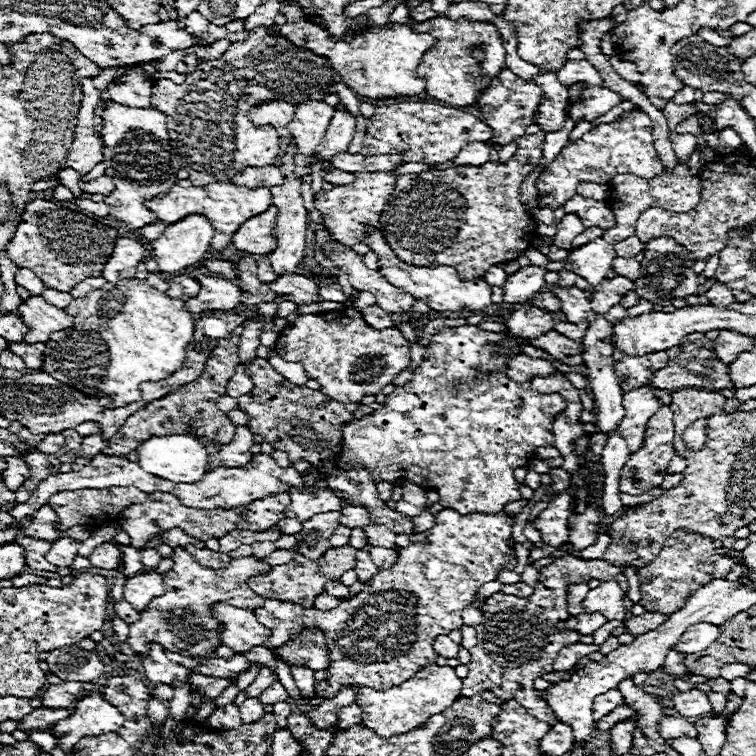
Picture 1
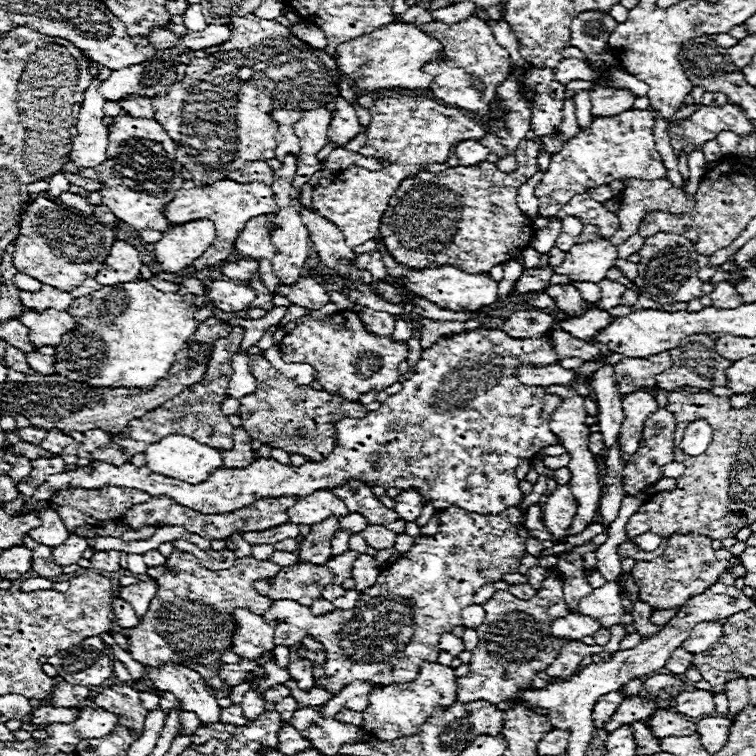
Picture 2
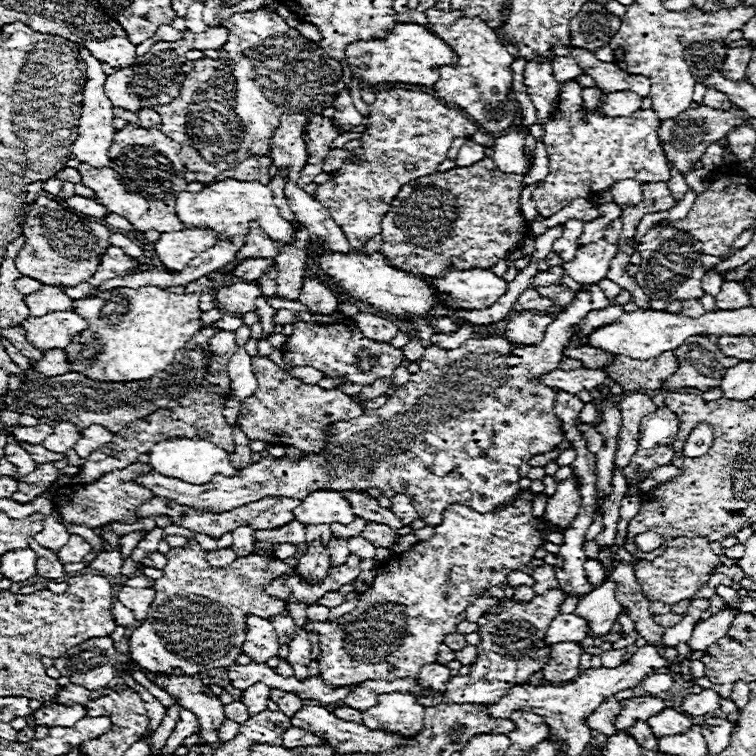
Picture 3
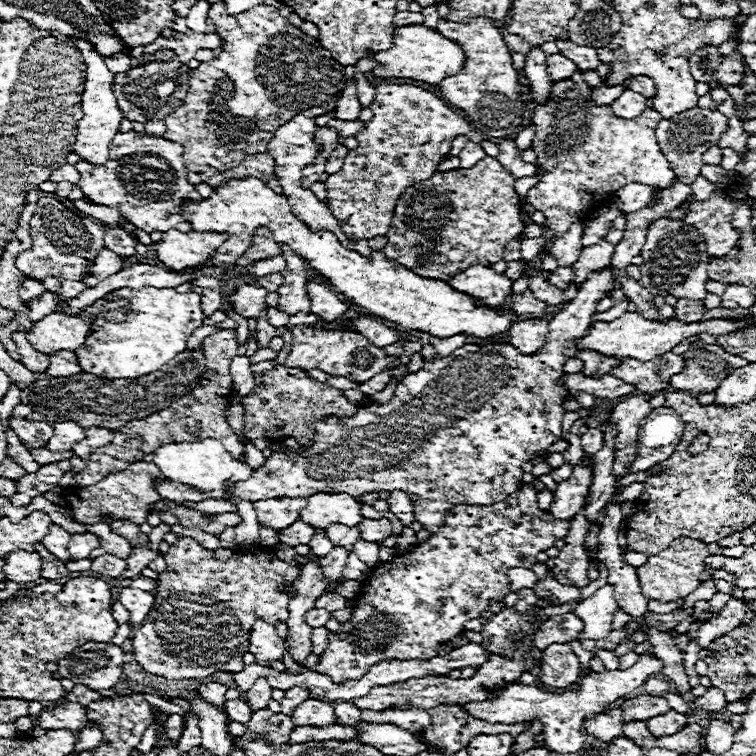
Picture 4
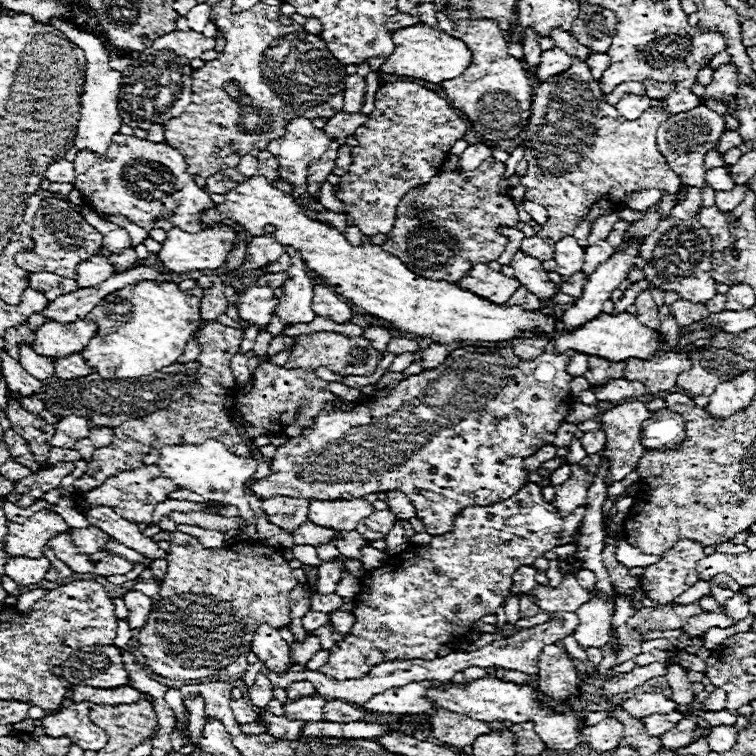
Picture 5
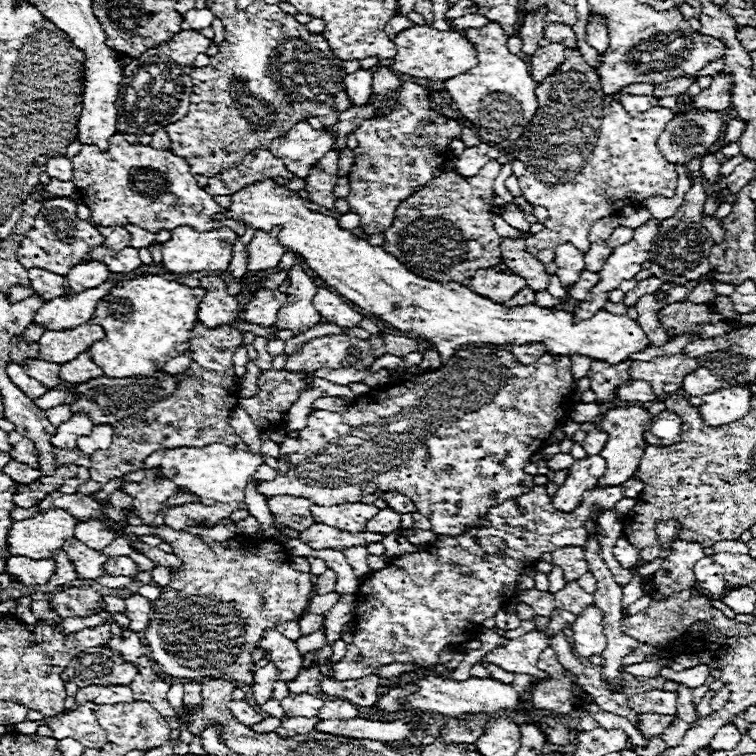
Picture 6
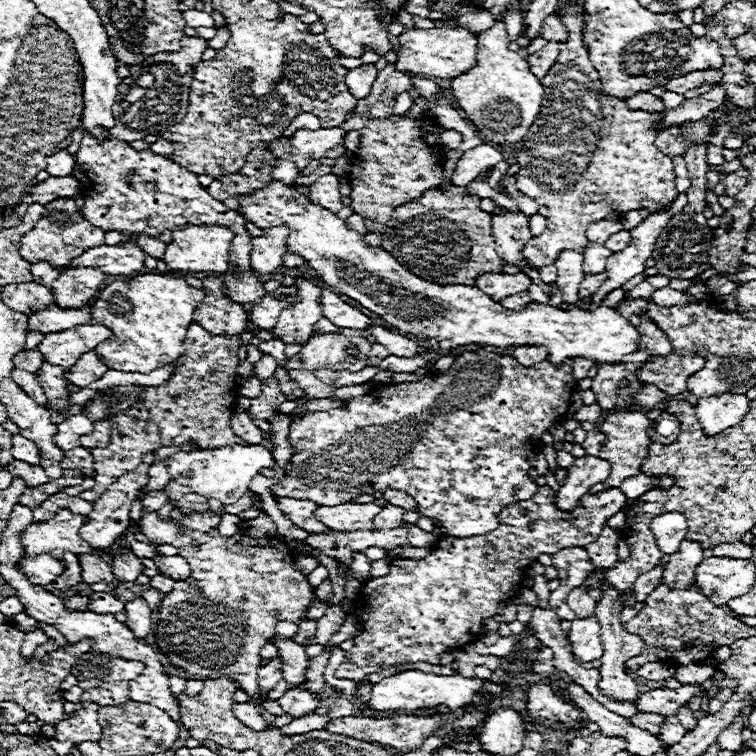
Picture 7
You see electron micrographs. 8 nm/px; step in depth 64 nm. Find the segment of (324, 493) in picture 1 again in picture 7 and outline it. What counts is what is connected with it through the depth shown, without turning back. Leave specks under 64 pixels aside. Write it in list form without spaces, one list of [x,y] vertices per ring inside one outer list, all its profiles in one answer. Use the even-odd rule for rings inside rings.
[[[374,502],[370,504],[338,504],[338,506],[320,506],[316,510],[316,518],[324,522],[330,530],[336,532],[354,532],[354,530],[370,530],[374,528],[374,516],[382,508]]]

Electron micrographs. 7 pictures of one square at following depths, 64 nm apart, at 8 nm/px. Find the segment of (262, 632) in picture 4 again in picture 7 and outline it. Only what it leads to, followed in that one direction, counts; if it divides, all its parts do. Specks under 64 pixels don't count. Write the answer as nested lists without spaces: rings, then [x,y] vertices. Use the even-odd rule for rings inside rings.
[[[274,636],[270,642],[274,642],[278,646],[278,654],[284,664],[284,680],[292,686],[304,684],[304,672],[310,664],[306,650],[298,644],[294,644],[292,640],[282,638],[282,636]]]

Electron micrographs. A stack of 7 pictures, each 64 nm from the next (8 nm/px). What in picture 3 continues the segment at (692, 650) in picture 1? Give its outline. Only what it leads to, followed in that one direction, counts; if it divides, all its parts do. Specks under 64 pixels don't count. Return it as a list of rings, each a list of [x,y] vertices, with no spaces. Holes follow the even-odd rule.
[[[724,608],[722,612],[718,612],[716,616],[704,620],[702,624],[698,624],[694,628],[692,638],[688,640],[688,646],[692,650],[708,650],[718,638],[726,636],[728,628],[732,626],[732,620],[740,614],[740,610],[732,610],[732,608]]]

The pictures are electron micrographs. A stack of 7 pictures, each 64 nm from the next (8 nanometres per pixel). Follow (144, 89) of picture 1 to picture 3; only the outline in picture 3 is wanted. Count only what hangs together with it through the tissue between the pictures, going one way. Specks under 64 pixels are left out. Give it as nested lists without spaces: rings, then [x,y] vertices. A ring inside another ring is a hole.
[[[142,110],[140,114],[138,114],[138,120],[140,120],[140,124],[144,126],[144,128],[162,128],[162,118],[160,118],[160,114],[158,112],[152,112],[152,110]]]

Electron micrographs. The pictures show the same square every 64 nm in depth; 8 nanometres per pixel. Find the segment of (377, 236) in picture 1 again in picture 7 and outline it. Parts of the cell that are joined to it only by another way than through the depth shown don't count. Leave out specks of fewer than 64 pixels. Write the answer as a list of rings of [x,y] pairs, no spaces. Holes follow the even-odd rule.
[[[518,272],[518,274],[482,274],[476,280],[476,288],[480,288],[484,294],[492,296],[492,300],[502,300],[506,296],[518,294],[528,290],[532,284],[532,280]]]

